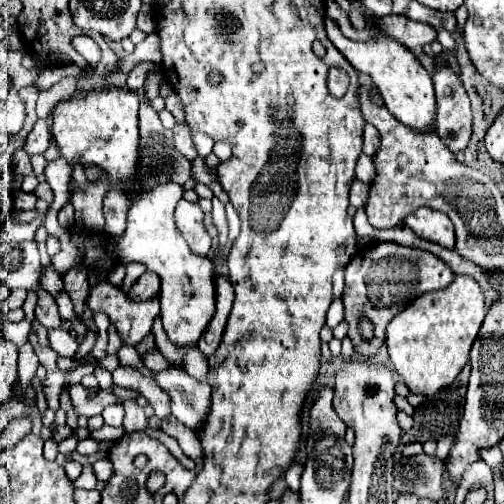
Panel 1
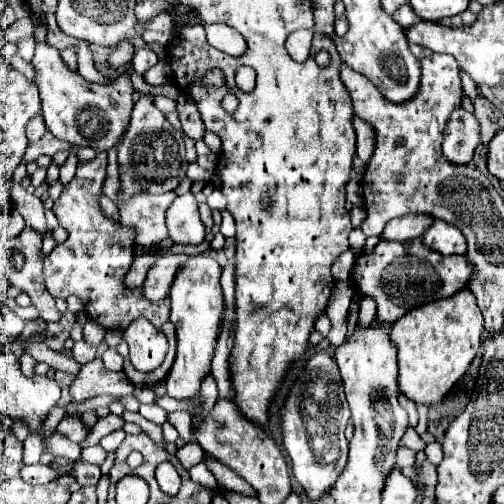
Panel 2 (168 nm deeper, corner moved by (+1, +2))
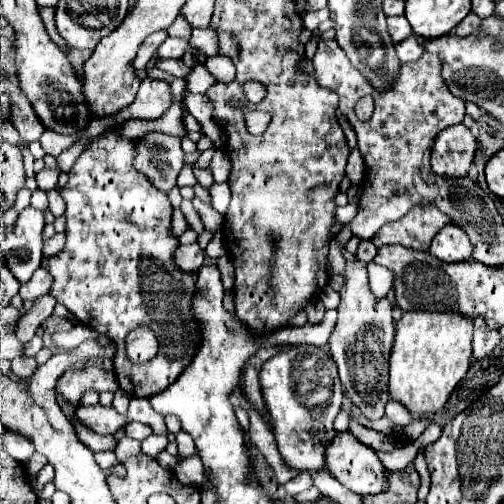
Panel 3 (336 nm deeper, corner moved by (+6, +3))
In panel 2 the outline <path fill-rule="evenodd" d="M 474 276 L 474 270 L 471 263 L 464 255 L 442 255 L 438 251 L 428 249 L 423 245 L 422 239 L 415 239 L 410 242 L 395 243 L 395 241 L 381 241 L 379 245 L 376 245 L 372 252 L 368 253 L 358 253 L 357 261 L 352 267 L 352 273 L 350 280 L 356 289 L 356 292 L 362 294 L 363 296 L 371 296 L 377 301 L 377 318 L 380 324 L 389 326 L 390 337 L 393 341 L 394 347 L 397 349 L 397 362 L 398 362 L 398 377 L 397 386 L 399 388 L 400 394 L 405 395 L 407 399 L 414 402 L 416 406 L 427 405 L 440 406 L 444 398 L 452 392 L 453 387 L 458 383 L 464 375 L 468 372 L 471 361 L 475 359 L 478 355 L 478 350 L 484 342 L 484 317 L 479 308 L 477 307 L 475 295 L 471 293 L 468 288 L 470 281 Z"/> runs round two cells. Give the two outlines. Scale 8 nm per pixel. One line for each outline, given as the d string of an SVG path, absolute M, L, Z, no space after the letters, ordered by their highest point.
M415 239L401 243L381 241L372 252L358 253L350 280L357 293L375 298L376 320L389 326L414 307L460 293L469 287L473 276L473 267L464 255L442 255L424 246L422 239Z
M469 288L453 297L414 307L389 325L390 337L397 349L400 394L416 406L440 406L453 387L468 372L471 361L484 342L484 317Z

